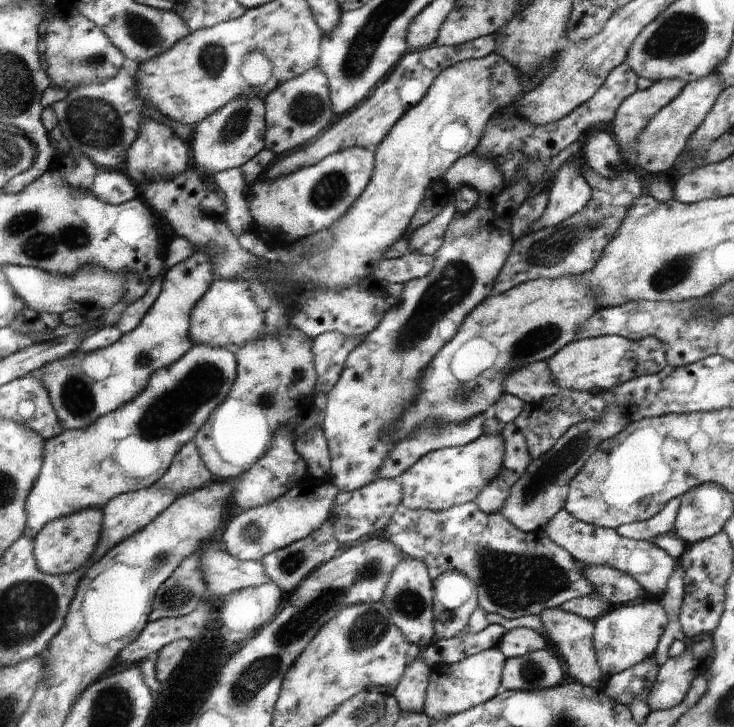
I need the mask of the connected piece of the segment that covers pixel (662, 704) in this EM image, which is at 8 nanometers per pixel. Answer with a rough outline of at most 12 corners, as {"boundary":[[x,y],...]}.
{"boundary":[[700,634],[682,656],[659,666],[645,701],[651,711],[686,698],[715,658],[713,635]]}

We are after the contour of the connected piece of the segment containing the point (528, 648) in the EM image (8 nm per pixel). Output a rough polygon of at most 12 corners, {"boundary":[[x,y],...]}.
{"boundary":[[518,627],[503,636],[500,650],[518,658],[546,648],[543,635]]}

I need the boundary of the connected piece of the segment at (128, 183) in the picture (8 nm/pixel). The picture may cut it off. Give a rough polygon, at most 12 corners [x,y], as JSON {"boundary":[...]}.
{"boundary":[[116,170],[94,177],[92,192],[106,204],[140,195],[131,178]]}

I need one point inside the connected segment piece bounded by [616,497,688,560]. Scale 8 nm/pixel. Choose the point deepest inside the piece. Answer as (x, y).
(658, 530)

